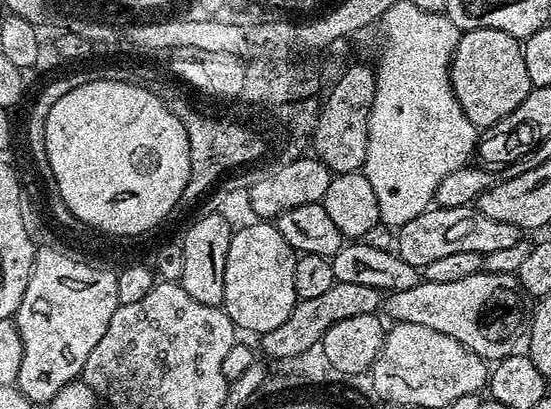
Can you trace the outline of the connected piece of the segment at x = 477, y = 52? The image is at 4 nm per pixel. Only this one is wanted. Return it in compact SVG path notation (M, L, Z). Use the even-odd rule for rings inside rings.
M479 28L462 33L449 65L449 79L459 108L478 128L494 126L503 116L515 112L533 89L523 61L522 43L507 32L495 28Z

